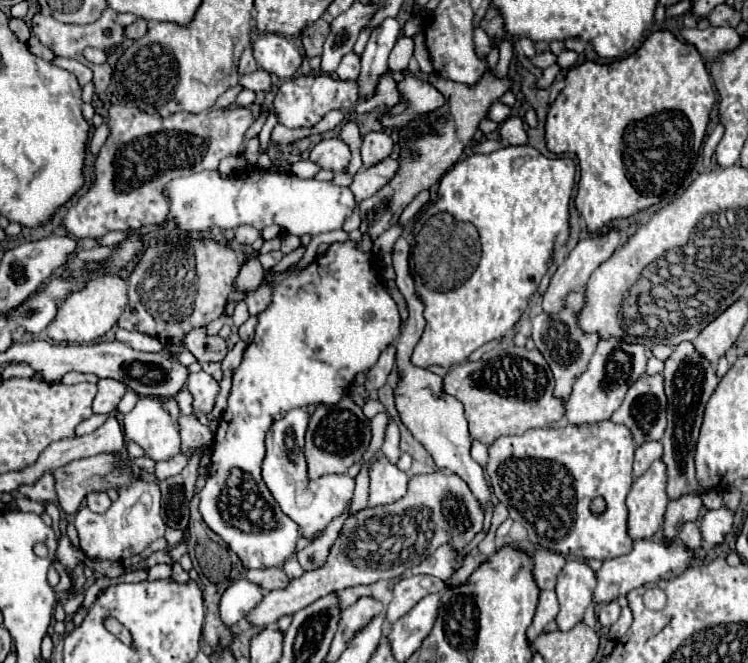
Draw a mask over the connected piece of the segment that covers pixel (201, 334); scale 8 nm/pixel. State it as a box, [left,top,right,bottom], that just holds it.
[173,326,229,364]

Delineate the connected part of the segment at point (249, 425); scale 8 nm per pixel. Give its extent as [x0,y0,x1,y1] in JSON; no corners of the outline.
[199,240,401,570]

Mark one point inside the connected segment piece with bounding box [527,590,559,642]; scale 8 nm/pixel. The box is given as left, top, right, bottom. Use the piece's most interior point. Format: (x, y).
(547, 609)

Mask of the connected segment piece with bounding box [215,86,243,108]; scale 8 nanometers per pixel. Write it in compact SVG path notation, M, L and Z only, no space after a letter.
M235 86L235 88L231 88L231 90L227 90L223 96L219 96L219 100L217 100L217 108L229 108L233 102L235 102L235 98L237 98L237 94L243 90L243 86Z

